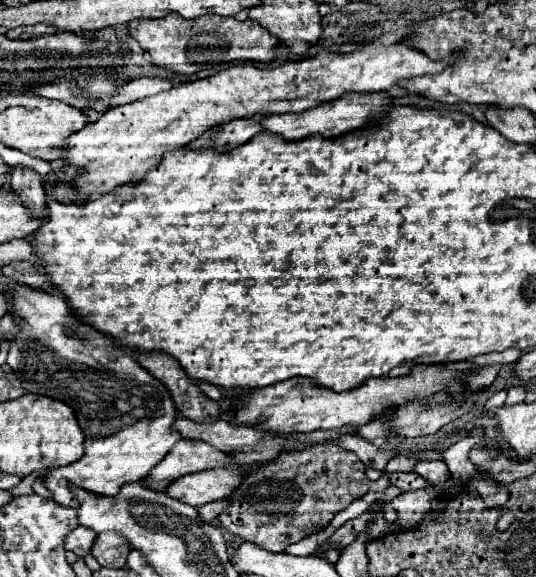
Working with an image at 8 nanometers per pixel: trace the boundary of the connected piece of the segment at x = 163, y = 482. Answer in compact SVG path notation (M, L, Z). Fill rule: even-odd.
M182 438L168 454L166 458L150 470L146 484L152 490L164 490L172 480L200 470L212 470L212 468L226 468L232 466L234 458L226 452L214 450L208 442L202 440L190 440Z

